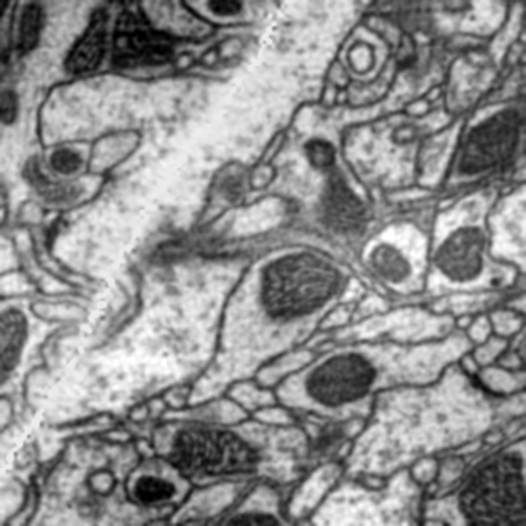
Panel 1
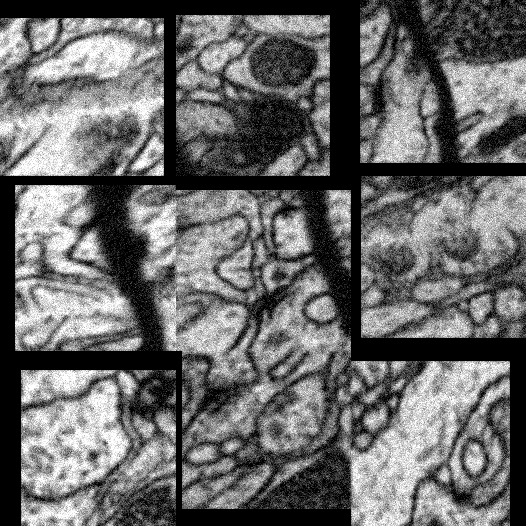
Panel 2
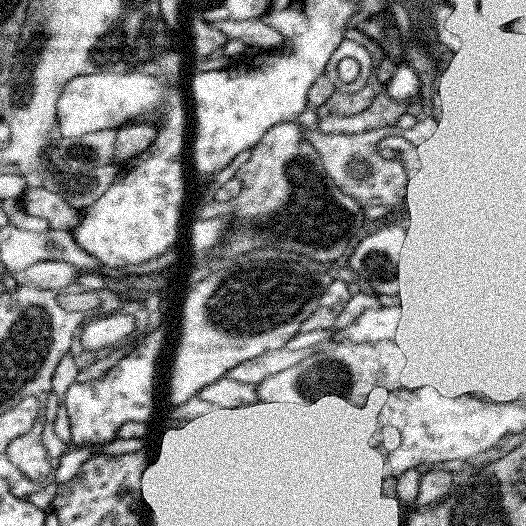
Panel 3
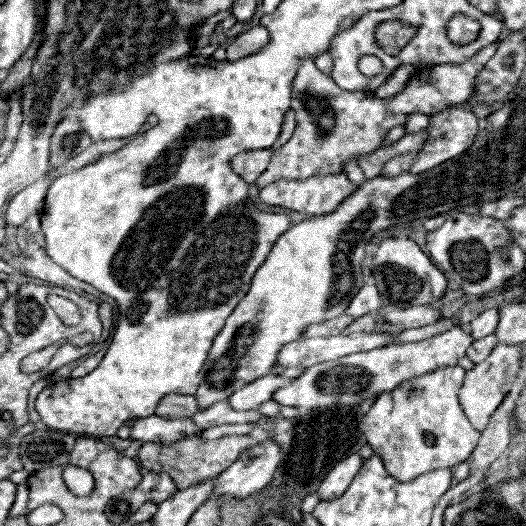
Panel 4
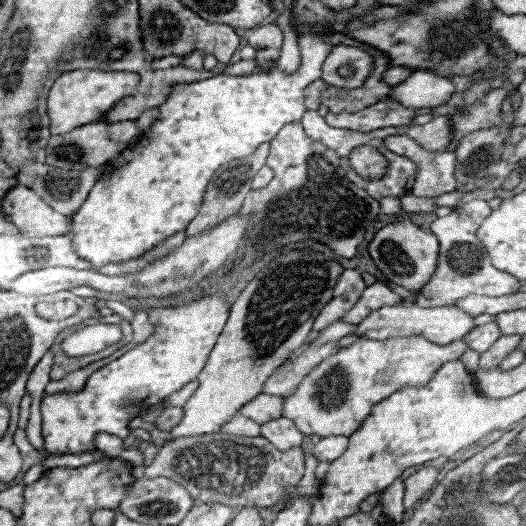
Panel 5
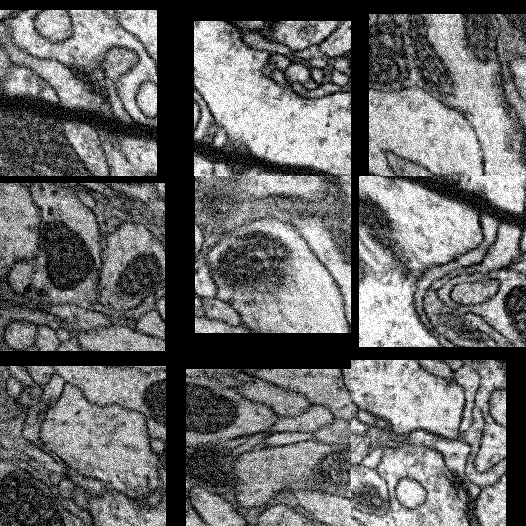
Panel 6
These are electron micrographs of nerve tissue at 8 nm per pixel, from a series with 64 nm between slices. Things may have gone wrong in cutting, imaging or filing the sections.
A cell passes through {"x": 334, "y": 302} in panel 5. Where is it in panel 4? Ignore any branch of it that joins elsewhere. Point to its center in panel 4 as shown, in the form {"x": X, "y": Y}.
{"x": 335, "y": 326}

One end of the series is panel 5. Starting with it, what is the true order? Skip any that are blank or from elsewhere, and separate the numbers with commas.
5, 3, 1, 6, 2, 4

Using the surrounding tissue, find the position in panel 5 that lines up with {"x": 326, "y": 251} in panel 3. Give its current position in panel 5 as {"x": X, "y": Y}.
{"x": 342, "y": 236}

